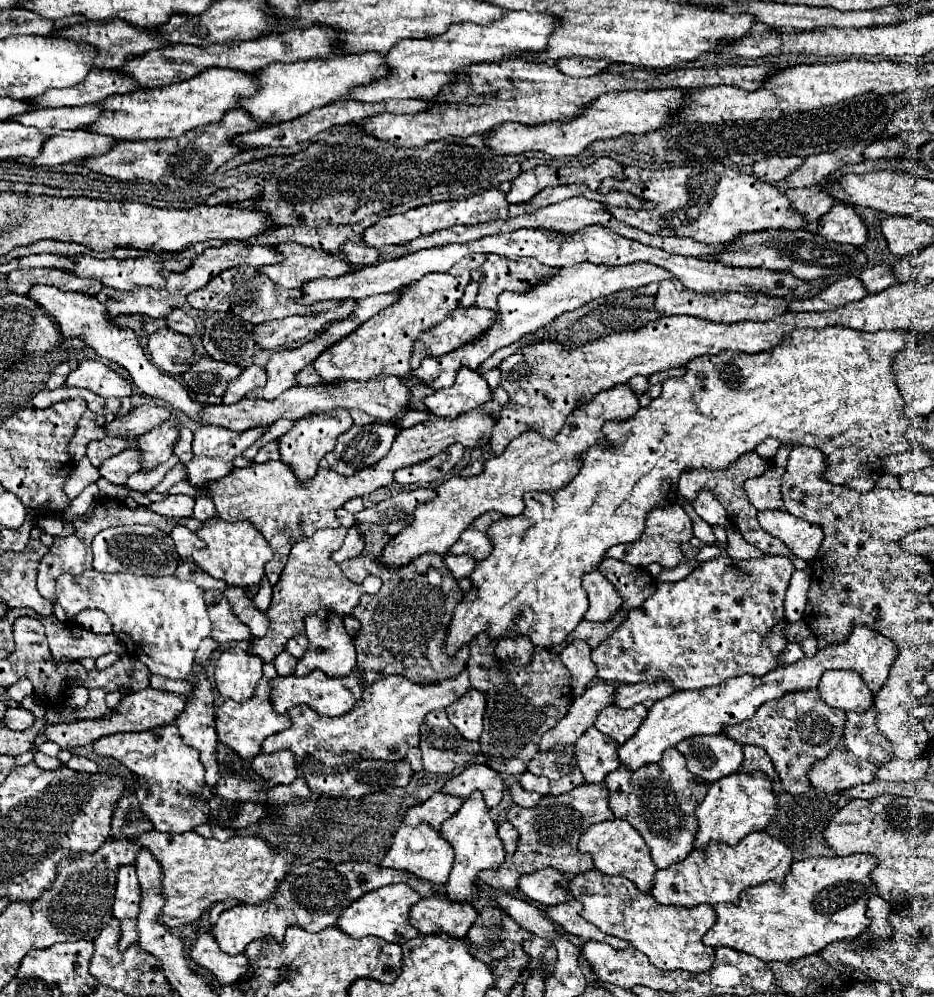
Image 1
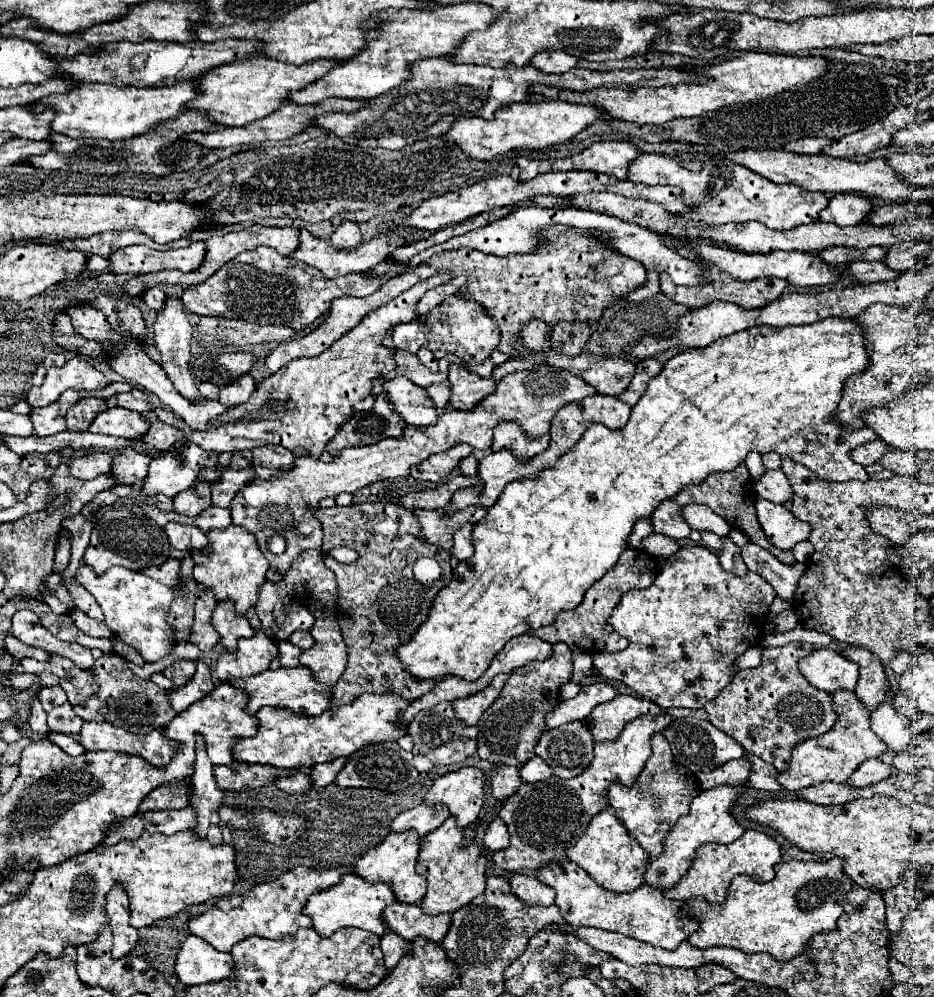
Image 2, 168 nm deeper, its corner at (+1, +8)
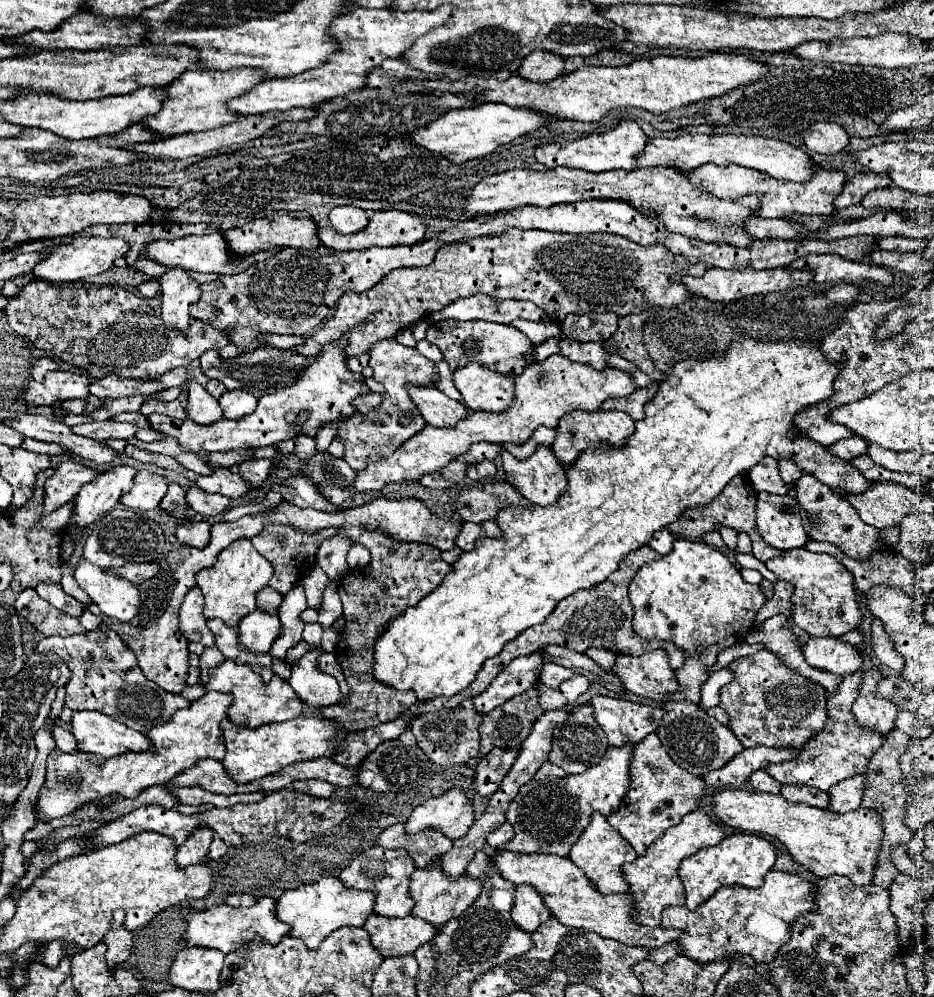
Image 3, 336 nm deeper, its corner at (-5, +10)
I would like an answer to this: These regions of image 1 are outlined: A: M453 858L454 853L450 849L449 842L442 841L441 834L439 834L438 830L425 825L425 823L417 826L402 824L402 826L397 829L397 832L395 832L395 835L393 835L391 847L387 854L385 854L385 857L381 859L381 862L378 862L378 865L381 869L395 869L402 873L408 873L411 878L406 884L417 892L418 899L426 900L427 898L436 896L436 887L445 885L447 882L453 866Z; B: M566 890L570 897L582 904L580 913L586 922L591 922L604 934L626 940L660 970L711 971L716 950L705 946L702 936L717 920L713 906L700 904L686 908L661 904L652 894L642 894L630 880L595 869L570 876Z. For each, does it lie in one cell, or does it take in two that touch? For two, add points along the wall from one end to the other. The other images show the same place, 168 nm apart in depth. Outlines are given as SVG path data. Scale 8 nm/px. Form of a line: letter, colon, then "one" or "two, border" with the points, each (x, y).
A: one
B: one

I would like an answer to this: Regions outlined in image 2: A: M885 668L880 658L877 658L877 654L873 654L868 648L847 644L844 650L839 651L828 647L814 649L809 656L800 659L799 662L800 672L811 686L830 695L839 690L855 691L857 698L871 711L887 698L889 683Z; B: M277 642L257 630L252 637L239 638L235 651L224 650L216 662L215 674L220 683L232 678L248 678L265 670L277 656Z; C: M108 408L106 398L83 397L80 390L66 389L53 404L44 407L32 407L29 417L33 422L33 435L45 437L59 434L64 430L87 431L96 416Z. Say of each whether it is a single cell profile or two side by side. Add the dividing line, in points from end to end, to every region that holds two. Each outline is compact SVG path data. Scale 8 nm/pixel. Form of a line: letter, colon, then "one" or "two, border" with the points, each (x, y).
A: two, border (838, 653), (850, 659), (858, 666), (855, 690)
B: one
C: two, border (83, 398), (78, 400), (65, 413), (67, 429)

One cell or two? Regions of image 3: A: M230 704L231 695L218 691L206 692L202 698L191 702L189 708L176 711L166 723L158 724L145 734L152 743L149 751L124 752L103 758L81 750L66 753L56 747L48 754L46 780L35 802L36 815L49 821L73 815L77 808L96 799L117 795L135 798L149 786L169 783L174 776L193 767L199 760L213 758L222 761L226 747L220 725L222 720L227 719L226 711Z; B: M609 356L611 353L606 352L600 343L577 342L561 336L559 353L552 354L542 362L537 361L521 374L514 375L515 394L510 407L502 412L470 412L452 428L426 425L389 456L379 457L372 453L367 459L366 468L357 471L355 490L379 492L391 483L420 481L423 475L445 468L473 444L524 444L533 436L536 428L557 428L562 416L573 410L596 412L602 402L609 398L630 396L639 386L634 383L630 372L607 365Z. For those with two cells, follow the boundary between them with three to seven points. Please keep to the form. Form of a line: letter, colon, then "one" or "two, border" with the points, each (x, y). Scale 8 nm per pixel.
A: one
B: two, border (559, 353), (574, 361), (589, 363), (595, 368), (606, 366)

